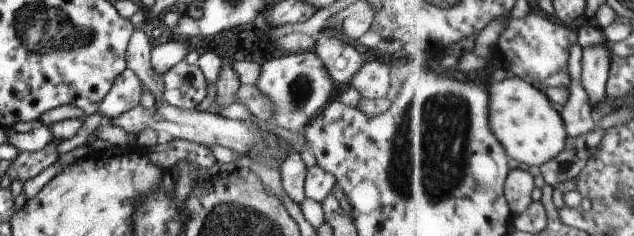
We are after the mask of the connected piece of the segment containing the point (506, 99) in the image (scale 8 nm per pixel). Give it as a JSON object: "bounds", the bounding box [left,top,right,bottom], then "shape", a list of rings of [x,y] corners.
{"bounds":[489,77,569,167],"shape":[[[518,77],[494,81],[489,84],[489,95],[491,129],[497,139],[505,143],[505,149],[509,151],[513,162],[543,167],[565,151],[569,131],[561,108],[531,81]]]}

